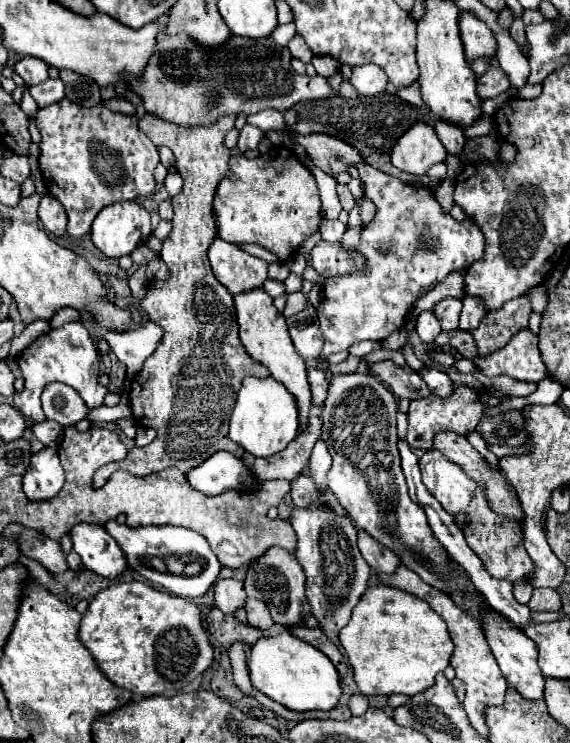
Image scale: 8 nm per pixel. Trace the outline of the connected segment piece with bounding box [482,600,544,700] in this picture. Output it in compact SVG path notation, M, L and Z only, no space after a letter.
M486 600L482 602L482 630L486 634L488 646L496 658L504 678L508 680L508 684L512 688L516 688L528 700L536 700L536 698L544 696L544 676L540 674L540 668L536 662L536 658L538 658L536 642L530 640L520 628L516 628L506 616L496 612Z

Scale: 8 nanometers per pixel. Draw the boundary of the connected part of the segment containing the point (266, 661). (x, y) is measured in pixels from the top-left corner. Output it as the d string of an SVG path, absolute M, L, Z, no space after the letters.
M282 630L274 638L260 638L250 650L248 668L254 688L294 712L326 712L332 710L342 696L338 670L328 656L308 642L294 638L288 630Z

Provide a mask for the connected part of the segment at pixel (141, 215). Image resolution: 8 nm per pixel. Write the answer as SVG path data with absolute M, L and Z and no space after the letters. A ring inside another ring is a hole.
M118 202L116 206L106 206L96 216L96 222L92 222L90 238L92 238L94 246L106 258L122 258L126 254L132 254L132 250L138 248L150 232L152 232L150 214L140 204L136 204L136 202Z

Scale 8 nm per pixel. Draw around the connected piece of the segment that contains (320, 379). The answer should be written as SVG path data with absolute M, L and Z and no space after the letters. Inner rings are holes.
M308 368L308 382L312 386L312 402L316 406L322 406L326 394L328 394L328 378L326 378L326 372L320 370L320 368Z

